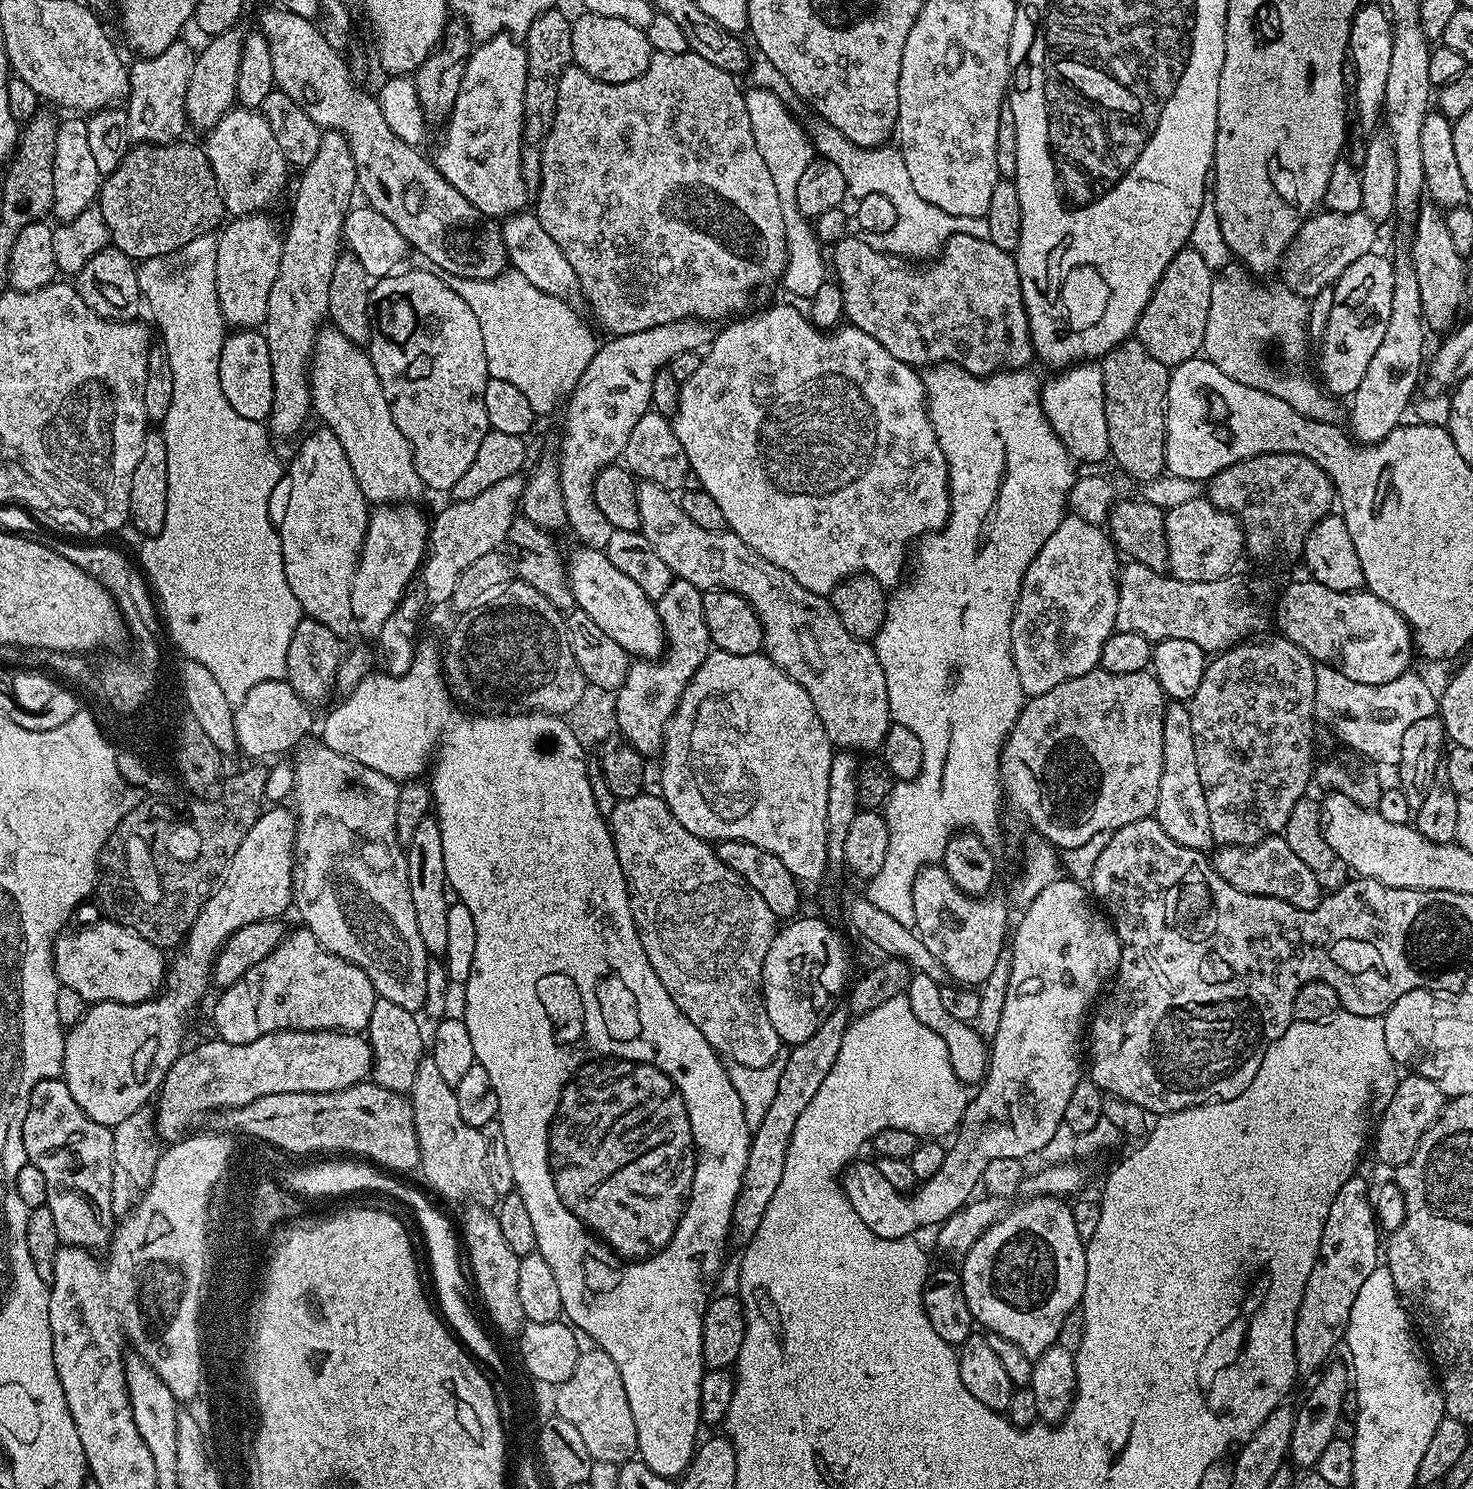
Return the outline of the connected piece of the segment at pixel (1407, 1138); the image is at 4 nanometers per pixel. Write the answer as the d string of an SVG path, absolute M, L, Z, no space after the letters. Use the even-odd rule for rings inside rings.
M1415 1074L1405 1075L1405 1080L1391 1089L1392 1097L1380 1116L1380 1125L1376 1128L1376 1156L1389 1170L1401 1168L1410 1158L1414 1158L1414 1150L1418 1150L1418 1142L1422 1134L1440 1117L1444 1109L1446 1097L1437 1084L1430 1078L1422 1078Z

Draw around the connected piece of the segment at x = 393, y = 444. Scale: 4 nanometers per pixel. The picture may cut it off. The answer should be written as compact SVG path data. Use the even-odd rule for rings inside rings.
M321 327L316 333L316 351L312 353L308 383L312 385L312 412L320 415L319 423L329 428L338 442L342 442L342 450L346 450L346 458L350 461L350 470L354 470L354 478L358 478L358 486L369 505L391 506L416 502L425 487L418 478L412 448L391 417L390 406L387 405L369 353L361 345L350 342L350 338L346 338L346 334L337 328Z

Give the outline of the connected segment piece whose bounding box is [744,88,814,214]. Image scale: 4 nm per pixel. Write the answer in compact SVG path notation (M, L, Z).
M748 88L744 101L746 114L750 114L750 130L754 130L754 142L758 142L758 154L762 154L762 162L766 162L770 175L774 177L778 202L783 206L785 213L795 213L798 178L802 178L806 166L810 166L814 158L808 133L805 132L803 123L770 90Z

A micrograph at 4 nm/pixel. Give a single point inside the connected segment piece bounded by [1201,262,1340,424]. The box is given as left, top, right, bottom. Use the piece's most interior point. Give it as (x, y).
(1242, 314)

